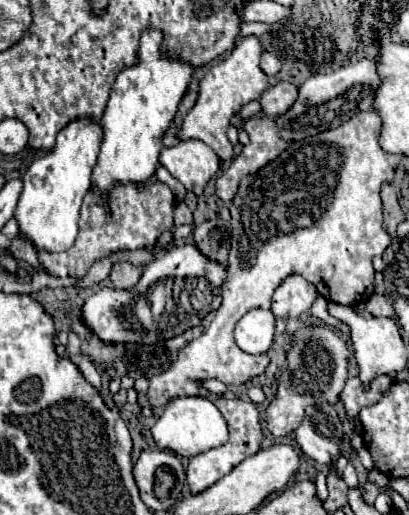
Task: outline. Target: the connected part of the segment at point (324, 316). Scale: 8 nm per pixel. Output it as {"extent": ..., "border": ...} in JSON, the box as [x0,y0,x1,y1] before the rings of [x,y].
{"extent":[310,296,350,334],"border":[[[319,296],[313,302],[310,312],[311,314],[322,320],[326,325],[331,326],[333,329],[337,329],[342,334],[350,333],[350,328],[344,322],[332,317],[327,310],[327,300],[323,296]]]}

